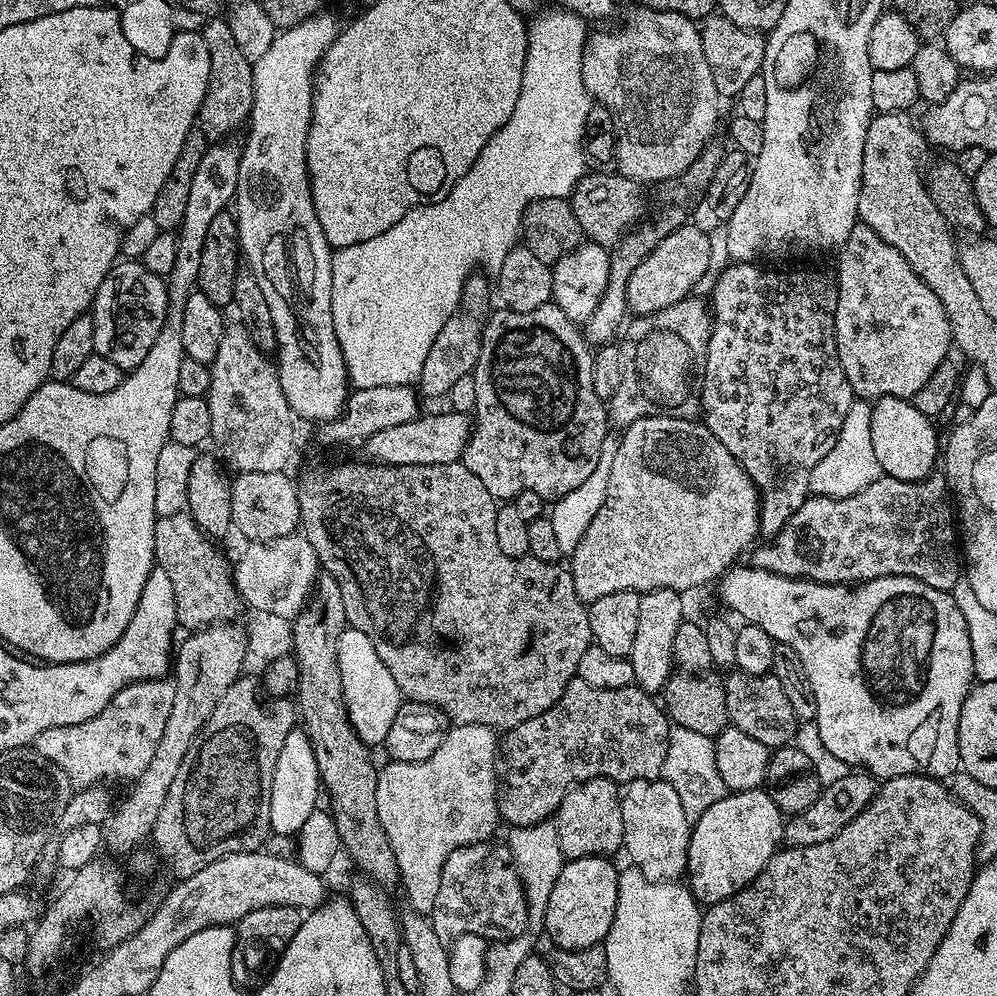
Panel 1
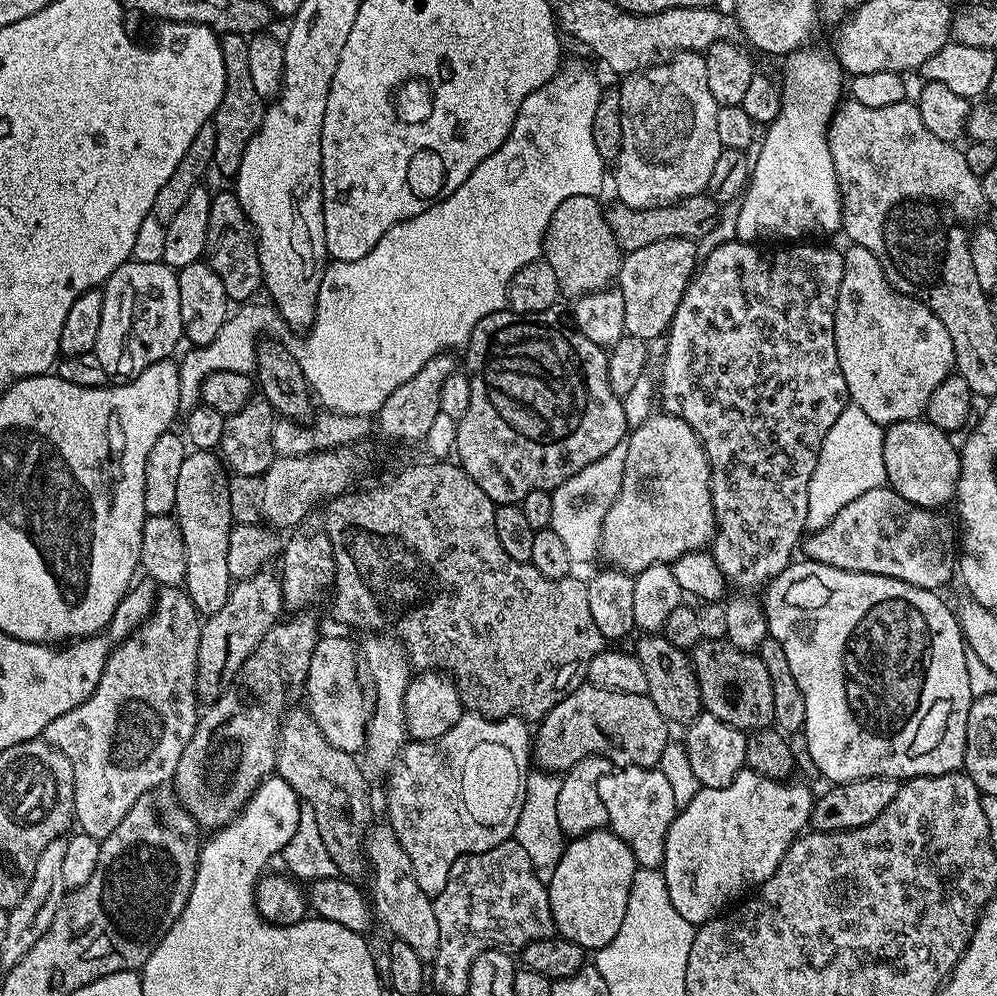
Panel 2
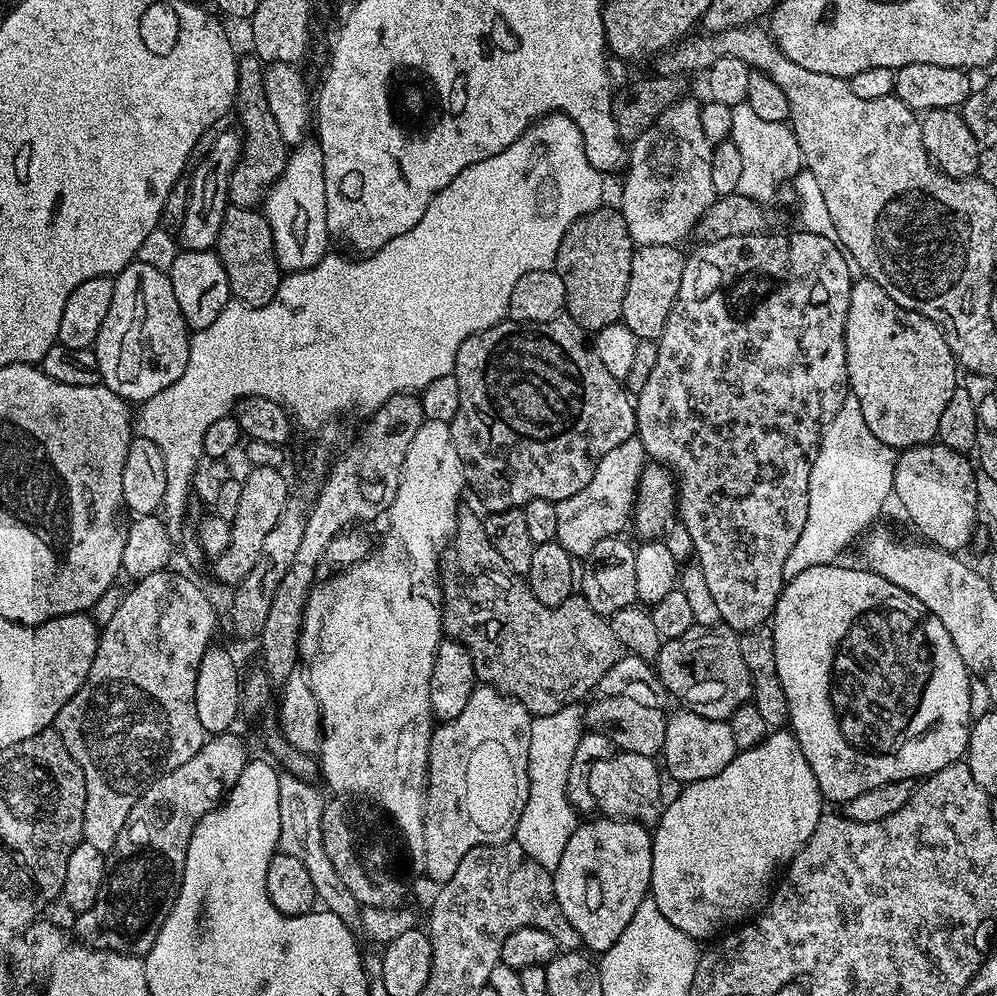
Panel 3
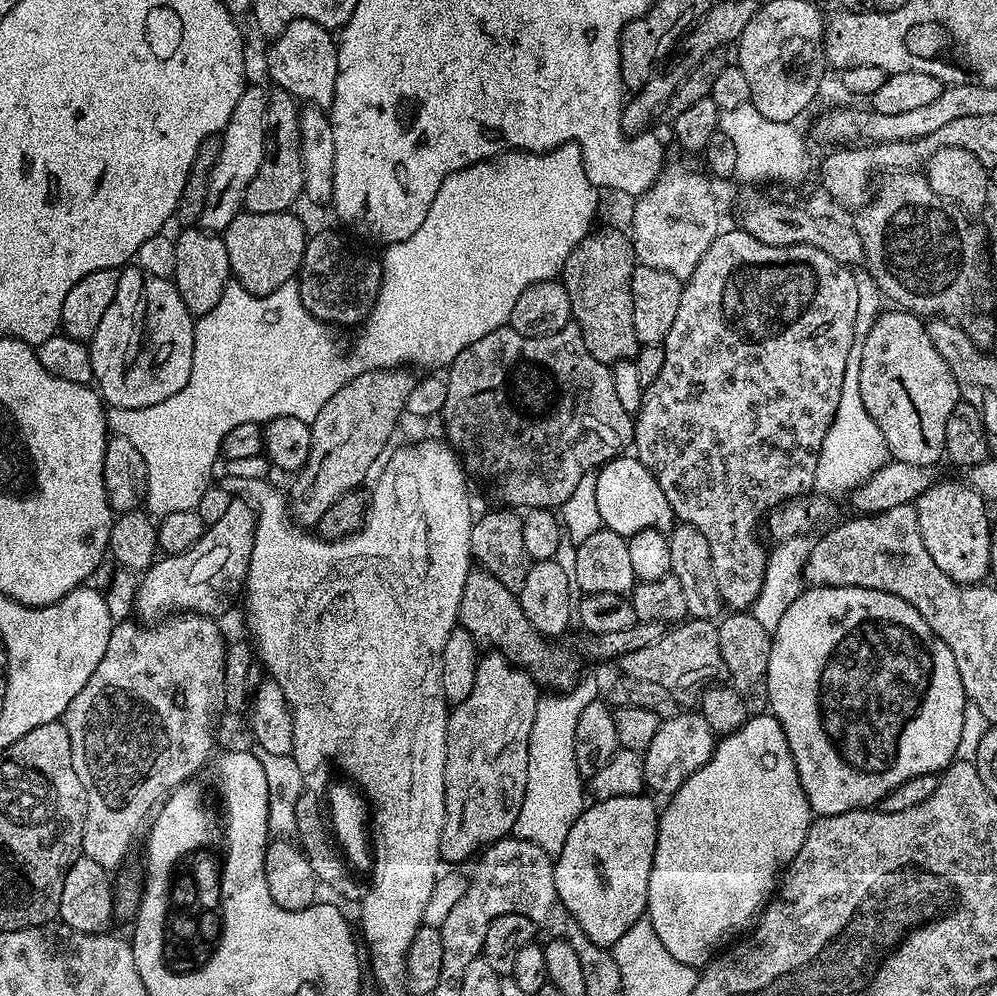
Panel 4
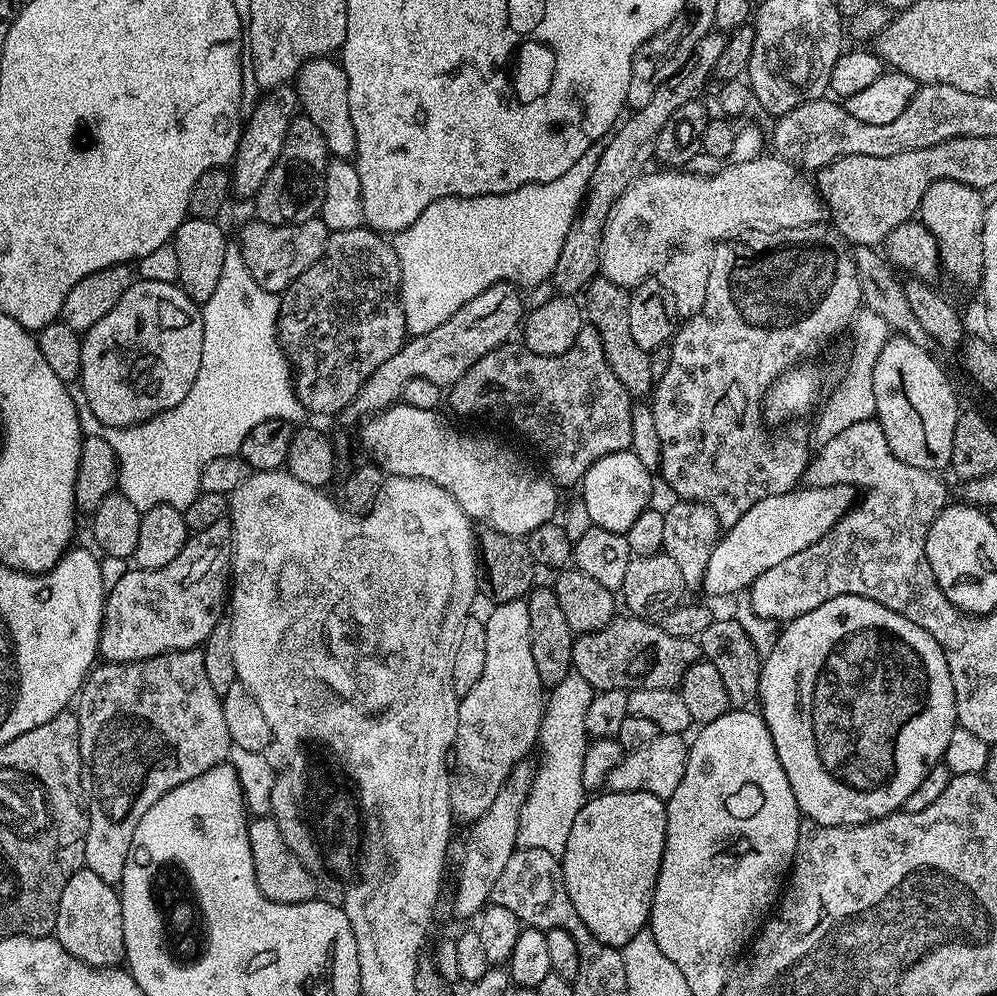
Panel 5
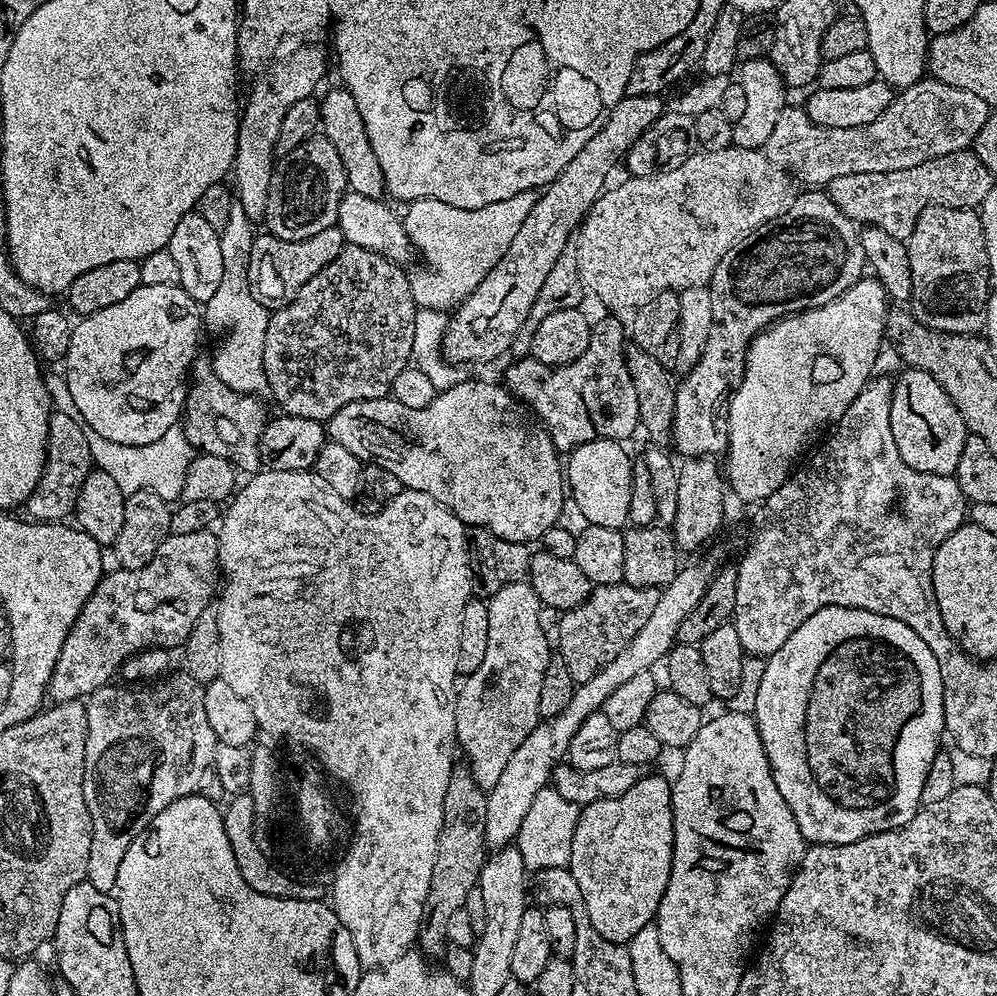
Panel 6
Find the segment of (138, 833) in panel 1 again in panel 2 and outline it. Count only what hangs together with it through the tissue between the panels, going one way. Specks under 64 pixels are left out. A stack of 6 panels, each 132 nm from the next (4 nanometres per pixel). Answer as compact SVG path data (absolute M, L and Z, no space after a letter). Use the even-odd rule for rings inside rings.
M261 570L244 580L235 581L222 608L201 623L196 663L196 694L201 701L217 700L238 674L242 662L250 658L254 646L262 642L266 630L281 619L284 599L280 581L275 571L268 571Z

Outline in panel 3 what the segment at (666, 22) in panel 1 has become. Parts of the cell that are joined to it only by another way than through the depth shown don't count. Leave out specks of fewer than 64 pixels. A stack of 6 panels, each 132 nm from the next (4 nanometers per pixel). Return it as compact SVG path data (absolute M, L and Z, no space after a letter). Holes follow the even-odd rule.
M681 98L666 110L647 128L637 140L631 141L630 151L626 156L624 189L620 192L618 210L626 218L633 245L674 244L693 235L700 215L718 199L714 182L710 179L710 158L714 145L702 134L701 101Z

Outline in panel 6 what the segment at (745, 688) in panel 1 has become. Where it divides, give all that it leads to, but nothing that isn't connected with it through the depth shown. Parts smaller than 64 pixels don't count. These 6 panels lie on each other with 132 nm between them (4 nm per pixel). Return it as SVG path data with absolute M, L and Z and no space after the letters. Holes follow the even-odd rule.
M623 582L619 584L598 584L592 593L578 606L559 617L560 625L554 632L554 644L560 647L558 659L570 670L570 678L577 684L586 682L586 678L594 678L606 662L618 658L622 650L642 630L642 622L650 618L654 611L657 593L652 590L635 588Z

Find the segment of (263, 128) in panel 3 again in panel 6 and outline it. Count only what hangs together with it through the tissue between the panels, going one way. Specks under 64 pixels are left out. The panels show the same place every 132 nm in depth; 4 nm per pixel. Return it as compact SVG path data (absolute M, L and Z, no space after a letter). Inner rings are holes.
M323 134L306 138L294 150L283 153L272 169L263 227L268 227L265 229L271 235L287 240L310 238L310 234L337 227L339 203L348 191L346 171L333 143Z

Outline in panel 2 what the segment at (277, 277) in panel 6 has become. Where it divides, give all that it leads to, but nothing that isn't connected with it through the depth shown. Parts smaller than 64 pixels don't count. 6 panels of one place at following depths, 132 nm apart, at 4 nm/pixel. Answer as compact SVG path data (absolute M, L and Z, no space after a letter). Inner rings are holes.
M235 191L216 192L210 202L210 226L206 234L206 262L214 274L222 282L229 301L248 302L256 291L261 291L264 275L262 262L258 258L256 230L246 218L246 210L242 210L242 202L238 202Z

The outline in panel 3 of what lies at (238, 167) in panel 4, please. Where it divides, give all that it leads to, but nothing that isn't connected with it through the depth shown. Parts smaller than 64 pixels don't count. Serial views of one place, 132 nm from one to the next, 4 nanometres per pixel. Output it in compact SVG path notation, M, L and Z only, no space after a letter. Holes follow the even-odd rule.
M221 130L214 146L210 146L210 154L206 154L191 169L190 194L186 206L186 218L182 218L182 226L178 233L178 243L183 251L212 250L218 242L218 230L222 230L222 218L228 209L228 191L230 190L230 174L240 160L240 151L244 141L239 131Z

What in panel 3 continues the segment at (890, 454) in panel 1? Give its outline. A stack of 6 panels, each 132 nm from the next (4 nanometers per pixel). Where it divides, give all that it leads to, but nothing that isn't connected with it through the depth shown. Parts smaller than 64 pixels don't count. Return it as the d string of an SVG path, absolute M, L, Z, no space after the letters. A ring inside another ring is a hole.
M939 442L916 444L897 455L892 490L894 500L904 507L908 520L927 543L953 554L972 540L980 499L976 493L977 469L963 452L955 452Z

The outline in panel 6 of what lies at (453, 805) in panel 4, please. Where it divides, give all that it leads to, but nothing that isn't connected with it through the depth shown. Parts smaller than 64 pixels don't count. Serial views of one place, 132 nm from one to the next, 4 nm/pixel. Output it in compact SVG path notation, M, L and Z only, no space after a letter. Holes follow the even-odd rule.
M531 583L511 584L506 590L498 590L488 600L490 614L490 639L486 645L486 658L482 666L470 675L463 677L456 693L456 743L462 756L465 756L466 767L471 772L474 782L480 789L487 790L498 782L506 762L514 755L514 750L526 742L526 734L534 730L542 717L538 710L538 698L542 695L542 678L550 659L550 636L544 633L544 624L540 621L542 605L538 594L534 594Z

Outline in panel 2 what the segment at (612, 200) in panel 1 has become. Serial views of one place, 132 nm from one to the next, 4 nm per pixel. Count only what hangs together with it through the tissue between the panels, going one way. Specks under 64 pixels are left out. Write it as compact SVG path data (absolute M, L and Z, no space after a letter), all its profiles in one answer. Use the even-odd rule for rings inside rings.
M701 194L691 196L677 204L667 204L657 208L627 208L625 204L613 203L606 215L610 222L610 230L614 230L614 238L625 253L642 250L642 246L650 246L650 242L662 242L662 238L686 238L698 241L715 224L718 205L711 196Z

